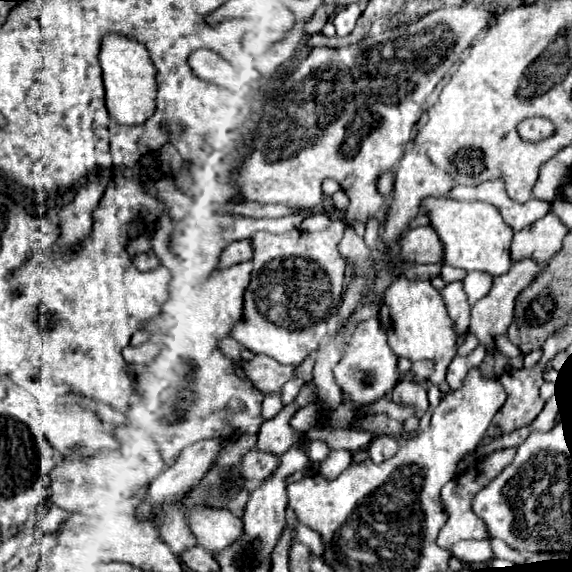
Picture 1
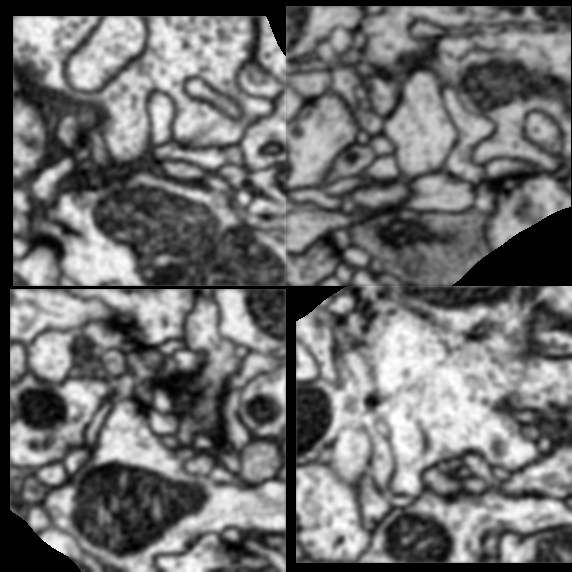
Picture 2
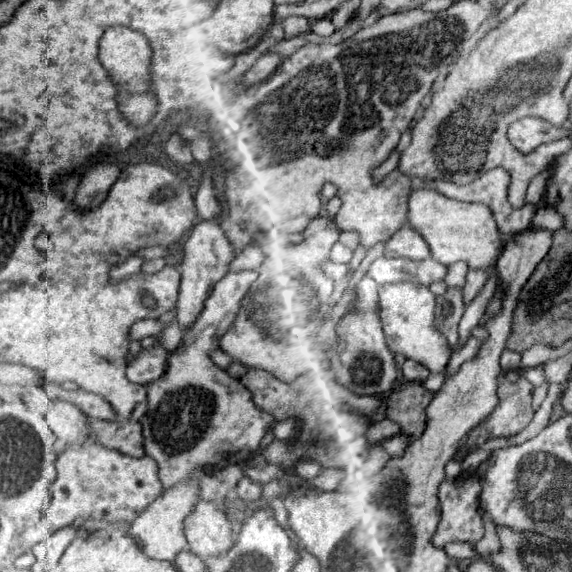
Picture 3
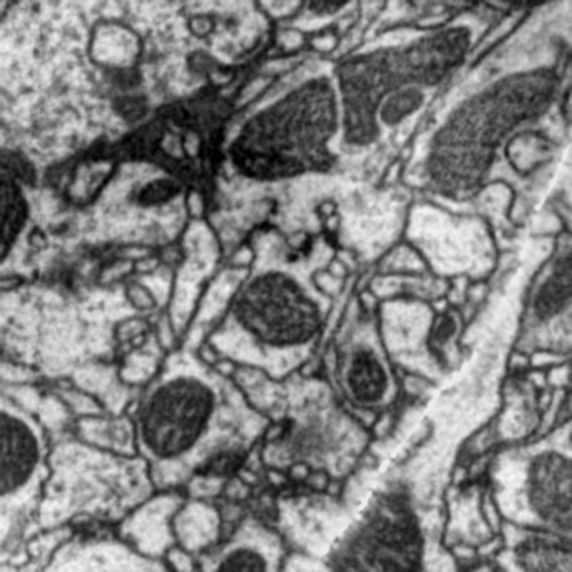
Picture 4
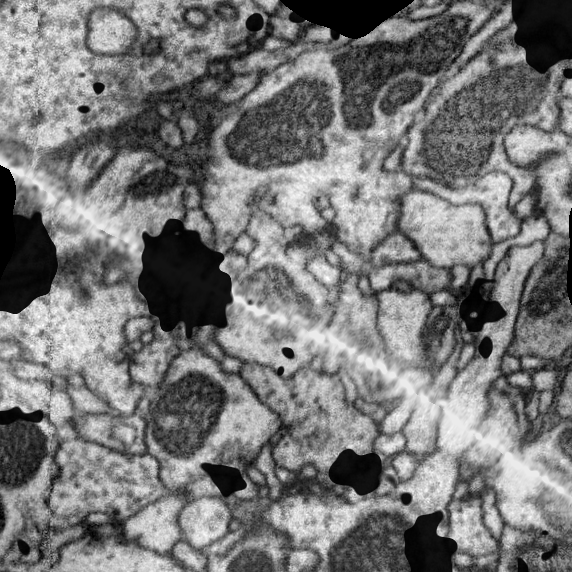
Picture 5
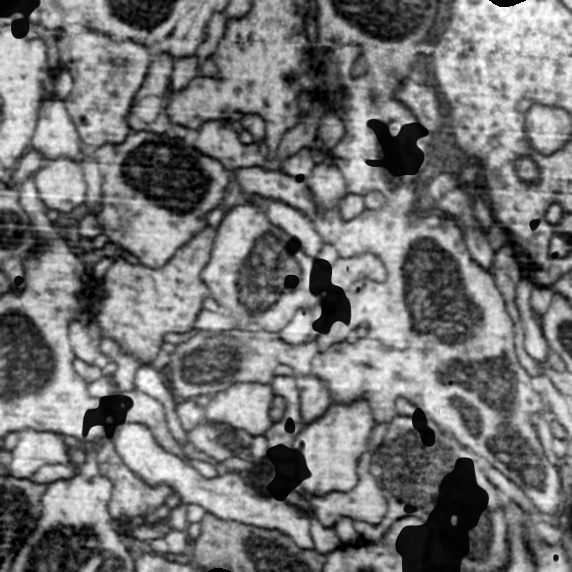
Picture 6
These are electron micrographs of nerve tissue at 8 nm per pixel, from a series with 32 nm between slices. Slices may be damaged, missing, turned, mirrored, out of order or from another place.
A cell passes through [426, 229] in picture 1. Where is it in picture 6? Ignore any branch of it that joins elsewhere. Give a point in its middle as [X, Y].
[314, 400]

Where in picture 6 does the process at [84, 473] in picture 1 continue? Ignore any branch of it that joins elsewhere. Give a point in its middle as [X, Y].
[106, 76]

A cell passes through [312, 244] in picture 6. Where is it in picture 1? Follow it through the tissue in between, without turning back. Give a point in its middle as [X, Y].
[193, 391]

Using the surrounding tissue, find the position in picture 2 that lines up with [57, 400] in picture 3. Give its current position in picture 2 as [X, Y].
[365, 427]

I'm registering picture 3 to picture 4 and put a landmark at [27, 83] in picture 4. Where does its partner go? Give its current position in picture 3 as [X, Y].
[34, 85]

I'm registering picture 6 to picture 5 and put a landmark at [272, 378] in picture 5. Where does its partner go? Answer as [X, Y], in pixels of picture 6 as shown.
[198, 262]

